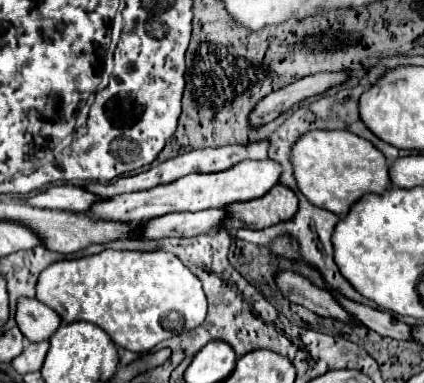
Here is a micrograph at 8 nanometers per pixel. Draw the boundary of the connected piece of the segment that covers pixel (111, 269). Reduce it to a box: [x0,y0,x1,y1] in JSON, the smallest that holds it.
[37,250,207,353]

